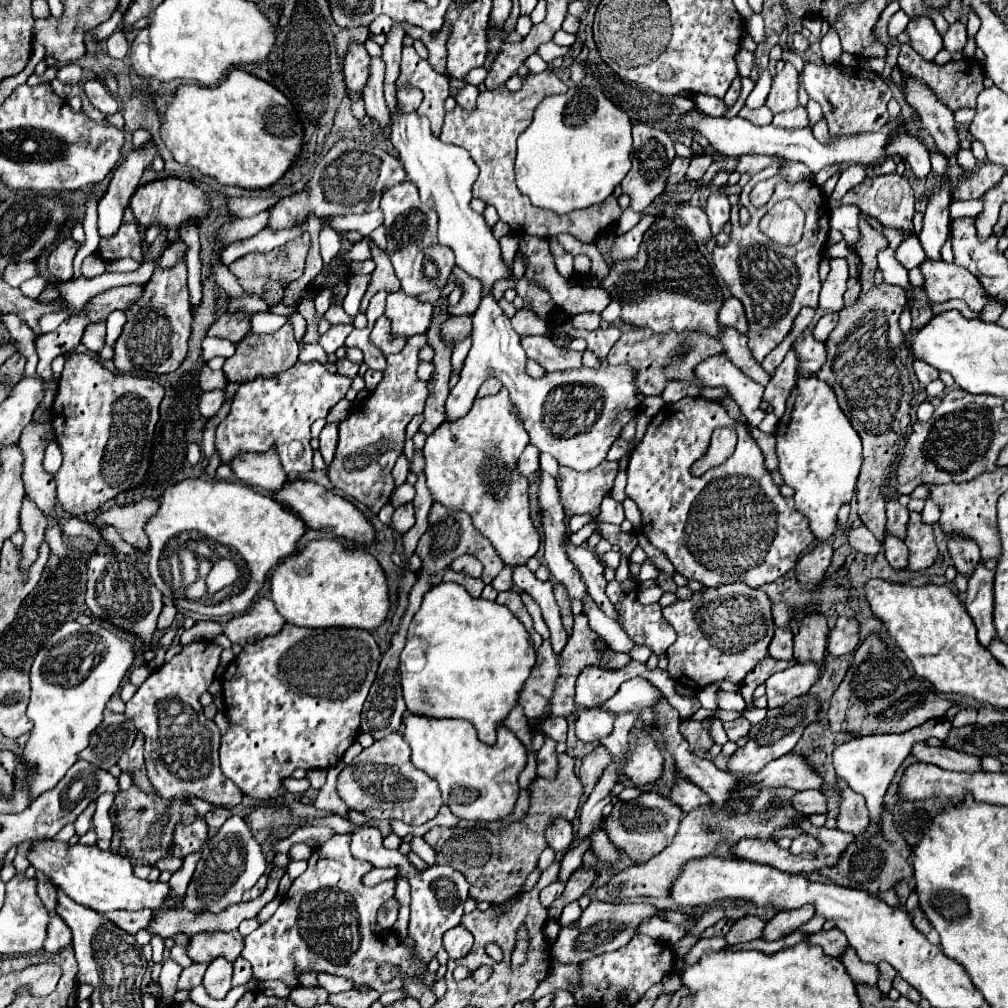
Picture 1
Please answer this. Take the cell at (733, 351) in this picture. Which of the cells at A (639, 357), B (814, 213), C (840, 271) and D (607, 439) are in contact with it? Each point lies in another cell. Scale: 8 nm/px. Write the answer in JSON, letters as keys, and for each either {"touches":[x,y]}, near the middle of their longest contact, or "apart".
{"A":{"touches":[722,345]},"B":{"touches":[751,350]},"C":"apart","D":"apart"}

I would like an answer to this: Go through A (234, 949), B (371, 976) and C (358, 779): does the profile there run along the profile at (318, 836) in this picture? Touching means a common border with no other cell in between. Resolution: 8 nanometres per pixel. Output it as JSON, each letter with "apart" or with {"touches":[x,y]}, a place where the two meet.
{"A":"apart","B":{"touches":[325,842]},"C":"apart"}

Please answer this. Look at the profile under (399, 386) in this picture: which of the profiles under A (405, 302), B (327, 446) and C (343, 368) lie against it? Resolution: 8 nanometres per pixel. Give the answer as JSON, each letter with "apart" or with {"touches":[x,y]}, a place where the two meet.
{"A":{"touches":[416,335]},"B":{"touches":[336,446]},"C":"apart"}

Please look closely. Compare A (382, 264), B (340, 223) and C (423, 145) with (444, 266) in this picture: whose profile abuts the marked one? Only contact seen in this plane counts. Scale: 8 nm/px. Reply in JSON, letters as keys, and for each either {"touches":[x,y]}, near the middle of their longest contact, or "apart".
{"A":{"touches":[393,269]},"B":{"touches":[382,215]},"C":{"touches":[436,218]}}

